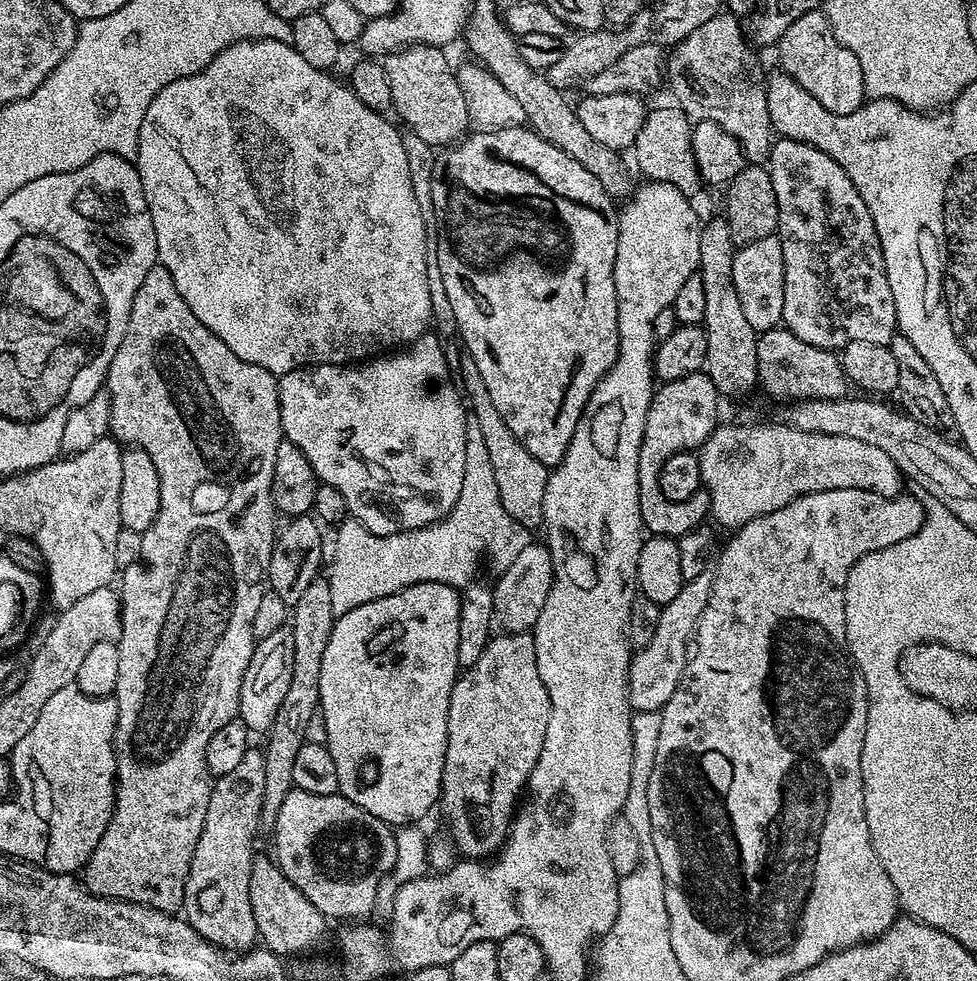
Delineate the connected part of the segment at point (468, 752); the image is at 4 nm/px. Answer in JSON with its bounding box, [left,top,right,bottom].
[438,632,550,861]

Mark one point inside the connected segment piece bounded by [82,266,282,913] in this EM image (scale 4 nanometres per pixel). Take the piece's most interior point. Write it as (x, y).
(211, 423)

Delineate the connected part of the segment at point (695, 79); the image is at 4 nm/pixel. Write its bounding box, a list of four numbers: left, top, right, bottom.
[666,14,774,165]

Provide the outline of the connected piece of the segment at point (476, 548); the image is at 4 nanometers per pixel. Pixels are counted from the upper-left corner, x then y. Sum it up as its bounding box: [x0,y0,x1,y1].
[326,430,530,617]

